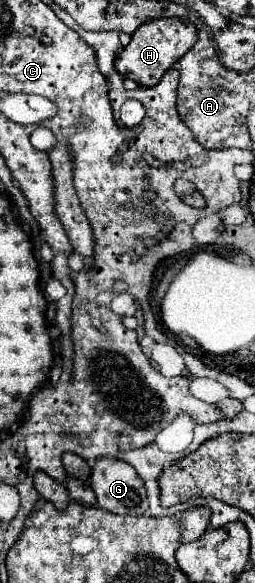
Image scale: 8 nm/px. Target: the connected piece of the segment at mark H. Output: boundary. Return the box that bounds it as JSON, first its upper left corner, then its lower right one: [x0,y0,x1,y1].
[117,18,197,86]

